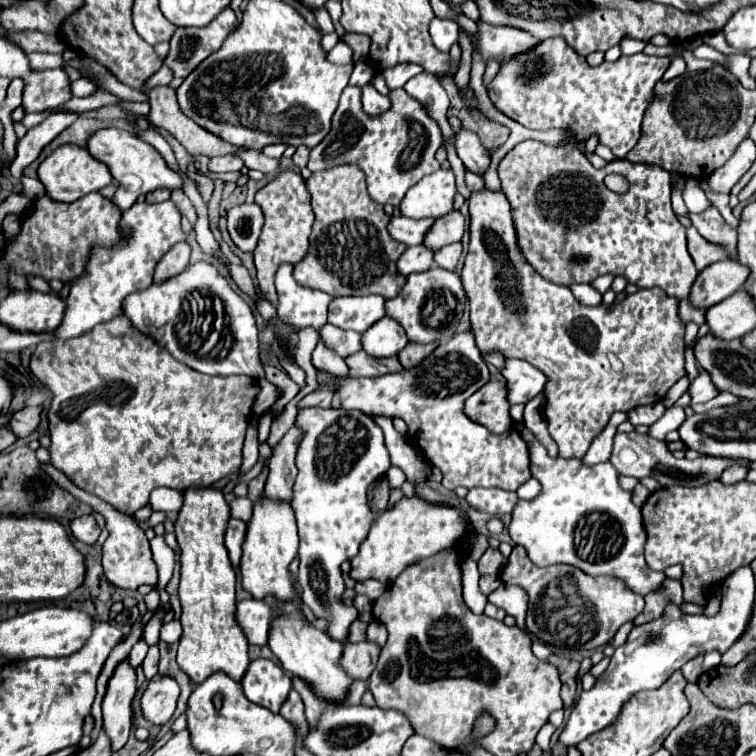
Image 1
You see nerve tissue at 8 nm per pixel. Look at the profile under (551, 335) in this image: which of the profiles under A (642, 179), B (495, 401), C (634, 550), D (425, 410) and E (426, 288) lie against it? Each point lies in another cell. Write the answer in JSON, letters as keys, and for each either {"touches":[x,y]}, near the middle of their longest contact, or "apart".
{"A":{"touches":[518,248]},"B":"apart","C":{"touches":[569,458]},"D":{"touches":[475,342]},"E":{"touches":[462,287]}}

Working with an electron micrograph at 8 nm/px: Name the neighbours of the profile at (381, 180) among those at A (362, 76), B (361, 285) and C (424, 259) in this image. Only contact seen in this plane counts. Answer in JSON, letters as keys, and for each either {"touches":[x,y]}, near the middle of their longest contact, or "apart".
{"A":{"touches":[355,86]},"B":{"touches":[364,177]},"C":"apart"}

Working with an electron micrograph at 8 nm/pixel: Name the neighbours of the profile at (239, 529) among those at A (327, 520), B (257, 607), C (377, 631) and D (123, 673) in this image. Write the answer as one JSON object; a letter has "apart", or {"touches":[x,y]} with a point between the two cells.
{"A":"apart","B":"apart","C":"apart","D":"apart"}

